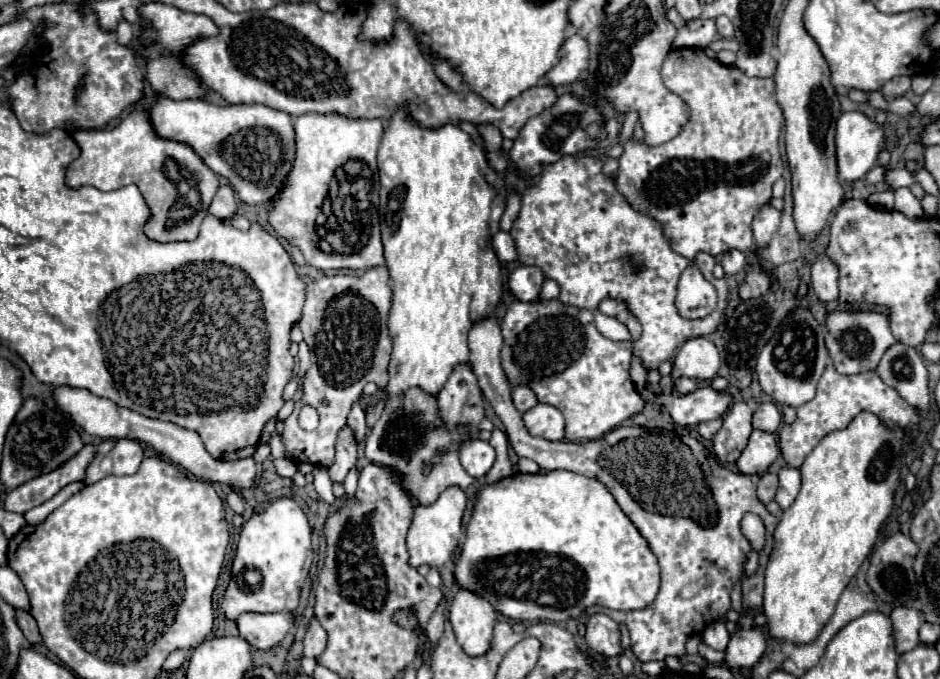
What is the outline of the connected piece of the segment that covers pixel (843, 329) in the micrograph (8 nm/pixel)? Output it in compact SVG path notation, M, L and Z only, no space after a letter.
M835 311L827 317L825 345L829 349L835 369L843 375L855 375L871 371L879 365L883 353L895 345L897 339L889 329L889 317L885 313L873 311Z

